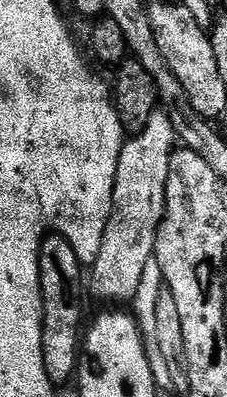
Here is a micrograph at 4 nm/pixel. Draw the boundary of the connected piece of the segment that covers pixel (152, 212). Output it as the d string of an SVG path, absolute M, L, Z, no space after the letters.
M157 112L147 126L122 144L120 160L116 164L116 184L112 192L112 212L104 228L104 240L100 240L98 255L92 259L94 275L88 278L88 286L106 304L126 304L138 294L146 269L151 269L154 245L160 224L166 211L168 168L176 149L172 120L165 112Z

